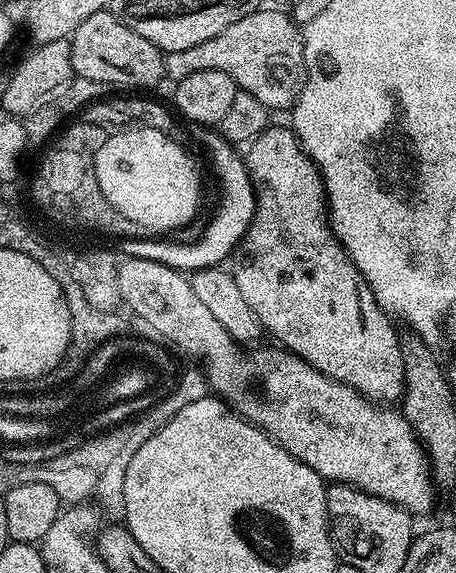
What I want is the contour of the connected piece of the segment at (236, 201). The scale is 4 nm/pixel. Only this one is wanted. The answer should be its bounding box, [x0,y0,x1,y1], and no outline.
[172,123,256,269]

